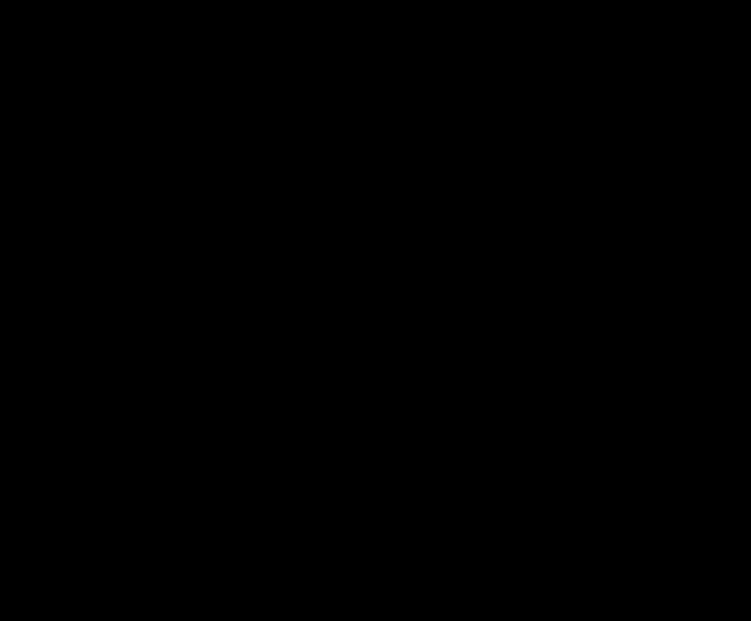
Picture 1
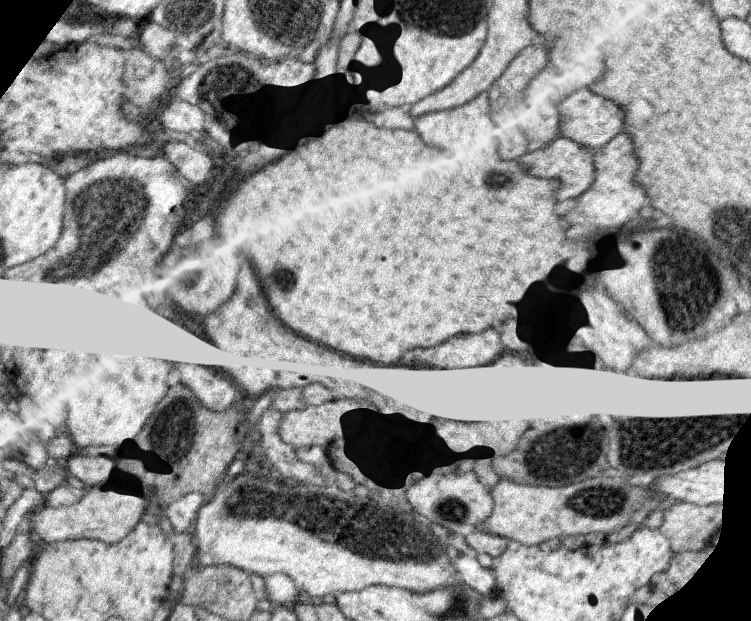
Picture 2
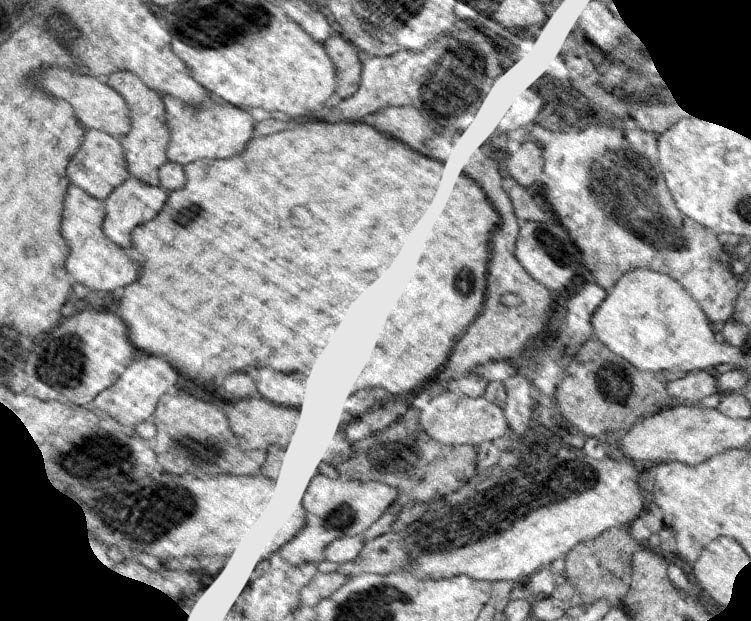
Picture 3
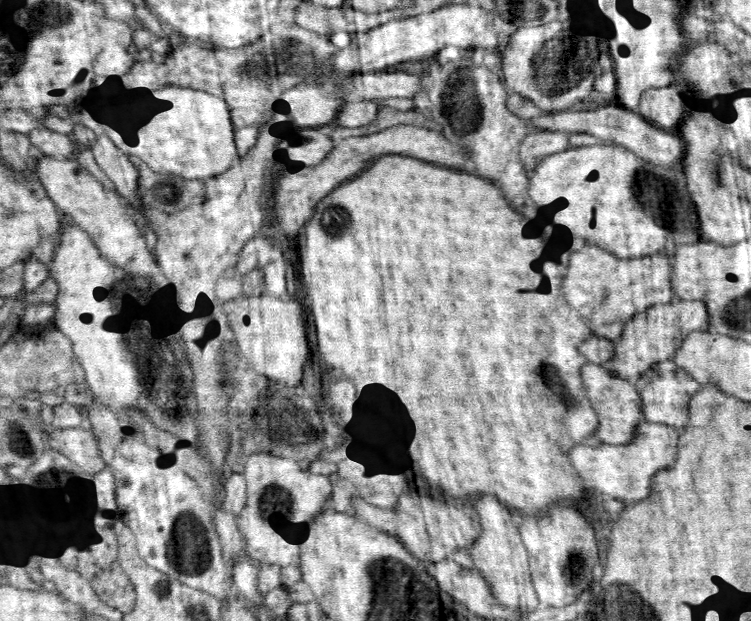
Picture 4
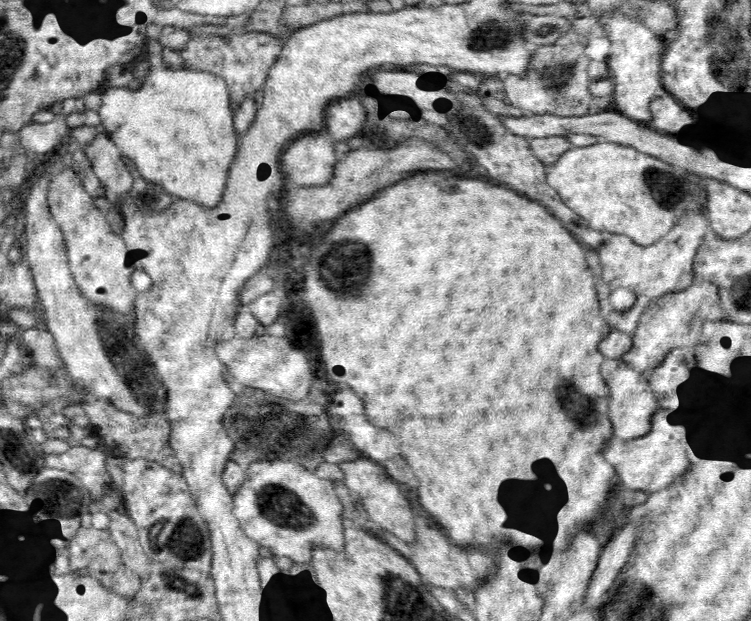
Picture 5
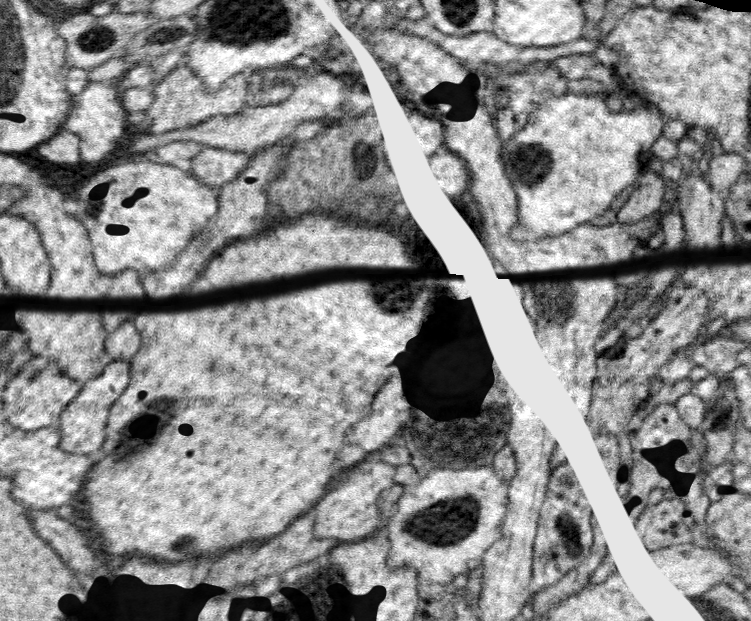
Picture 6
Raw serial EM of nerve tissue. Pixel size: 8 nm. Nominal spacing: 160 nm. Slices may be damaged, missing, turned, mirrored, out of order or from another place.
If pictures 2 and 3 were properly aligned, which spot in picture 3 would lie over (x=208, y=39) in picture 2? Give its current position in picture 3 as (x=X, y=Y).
(x=474, y=16)

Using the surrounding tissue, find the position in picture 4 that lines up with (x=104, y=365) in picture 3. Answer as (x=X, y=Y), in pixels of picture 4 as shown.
(x=535, y=529)

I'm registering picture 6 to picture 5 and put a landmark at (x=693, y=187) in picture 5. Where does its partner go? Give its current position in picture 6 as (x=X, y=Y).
(x=57, y=208)

